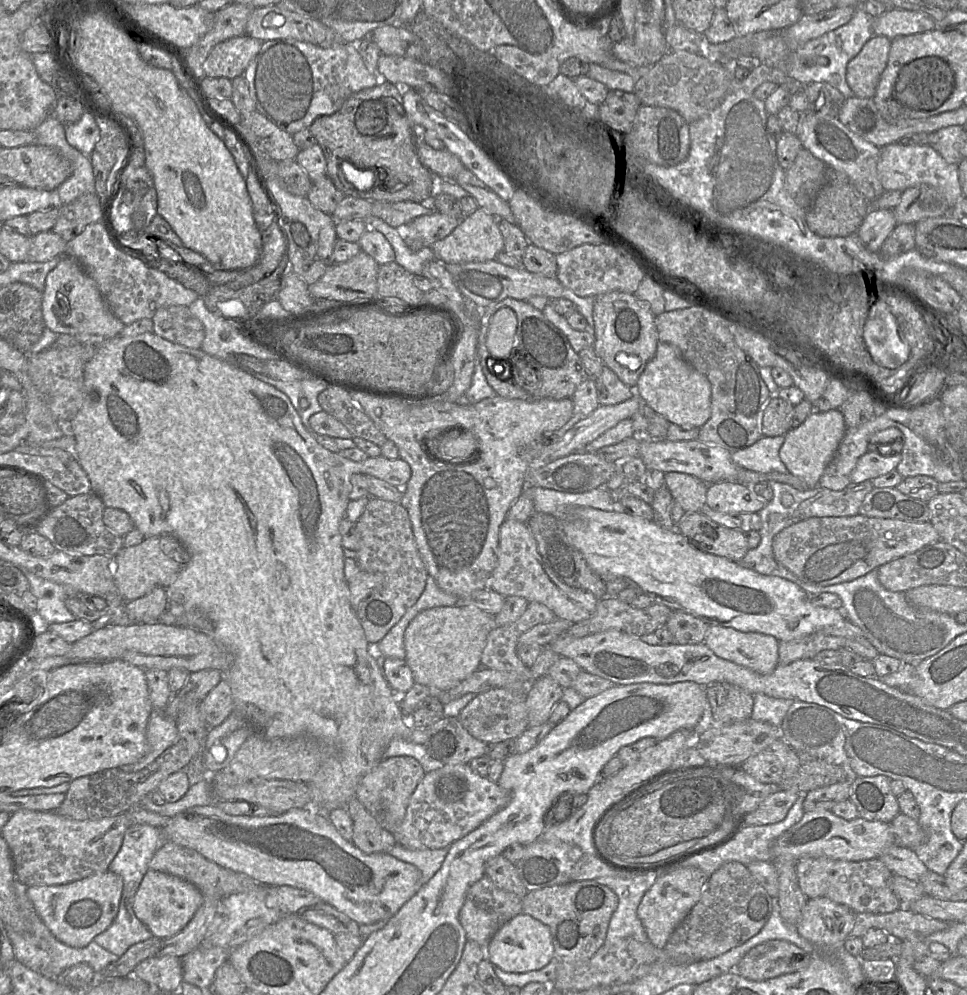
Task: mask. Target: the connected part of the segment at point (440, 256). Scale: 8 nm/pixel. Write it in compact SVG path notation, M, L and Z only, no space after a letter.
M481 208L470 216L462 218L451 234L429 246L434 253L435 260L443 264L494 260L504 249L504 240L498 227L498 220Z

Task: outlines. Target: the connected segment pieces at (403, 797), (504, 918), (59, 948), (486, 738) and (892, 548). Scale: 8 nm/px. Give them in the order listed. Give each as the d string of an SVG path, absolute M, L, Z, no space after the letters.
M411 756L383 759L362 777L356 787L355 797L384 829L393 833L402 823L409 799L424 775L421 764Z
M485 874L469 887L459 913L459 921L464 928L467 939L485 947L506 922L521 912L522 899L512 892L497 887Z
M14 881L14 891L17 889L19 897L19 909L25 920L25 930L16 932L11 928L6 928L7 936L12 944L15 959L29 969L48 978L57 978L65 970L79 964L87 963L94 972L102 972L109 964L117 961L119 957L104 949L95 941L90 942L86 947L71 947L60 940L57 940L39 918L35 909L27 897L27 886Z
M494 688L479 693L461 710L458 719L474 738L486 744L516 739L529 728L526 691Z
M813 517L779 532L773 539L773 554L778 563L800 580L814 586L849 582L880 566L940 540L930 521L908 522L866 517Z

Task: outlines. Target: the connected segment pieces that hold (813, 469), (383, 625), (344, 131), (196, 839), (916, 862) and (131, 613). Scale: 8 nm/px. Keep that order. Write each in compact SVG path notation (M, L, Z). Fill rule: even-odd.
M840 409L826 412L814 410L797 428L791 428L785 434L785 440L779 450L779 457L788 472L802 479L809 490L819 486L826 467L833 459L846 432L844 417Z
M371 497L356 522L359 546L355 560L361 571L382 573L384 581L356 610L369 643L379 642L422 594L428 571L418 550L407 509L401 503Z
M386 80L372 88L351 95L341 108L329 116L318 117L309 127L326 159L326 175L334 186L346 196L372 202L416 202L427 204L436 192L438 179L419 160L415 144L414 125L408 118L402 102L402 88ZM343 161L349 161L357 169L373 170L374 185L369 190L358 190L349 183L341 169Z
M216 804L195 806L169 818L162 830L166 841L191 848L219 866L244 873L259 884L287 885L311 892L359 925L389 921L424 884L416 866L387 853L364 853L342 838L327 816L315 807L267 816L244 816L227 814Z
M900 845L890 847L879 859L893 874L913 881L919 881L928 871L913 849Z
M156 587L141 598L125 602L123 608L131 623L154 624L167 609L169 601L168 589Z

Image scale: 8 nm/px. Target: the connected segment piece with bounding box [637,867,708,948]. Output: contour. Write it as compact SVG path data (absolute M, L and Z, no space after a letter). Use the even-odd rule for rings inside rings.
M677 867L656 877L637 907L637 916L655 947L664 947L671 933L700 899L707 879L703 871L694 867Z

